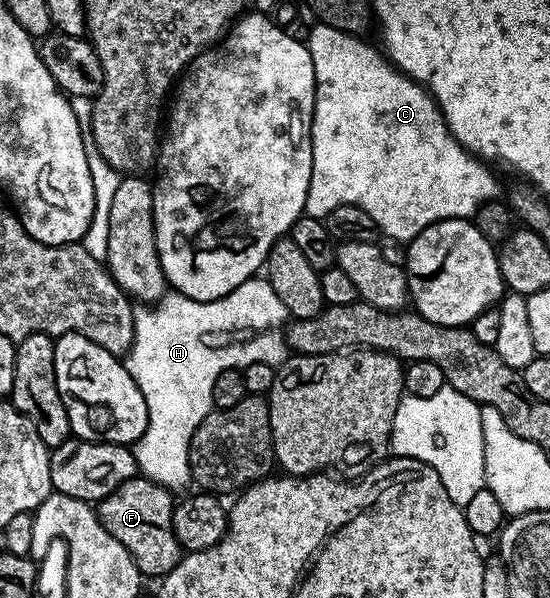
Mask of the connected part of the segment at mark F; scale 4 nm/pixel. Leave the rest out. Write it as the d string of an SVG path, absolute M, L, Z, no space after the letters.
M134 477L123 481L123 485L119 485L119 489L115 489L106 499L100 500L96 504L95 510L103 529L107 529L107 533L111 533L111 537L115 537L115 541L119 541L119 545L123 545L127 549L127 553L131 553L131 557L137 568L141 570L142 576L167 576L183 558L183 549L175 537L175 529L173 528L173 508L175 506L173 495L174 492L168 487L144 477Z

